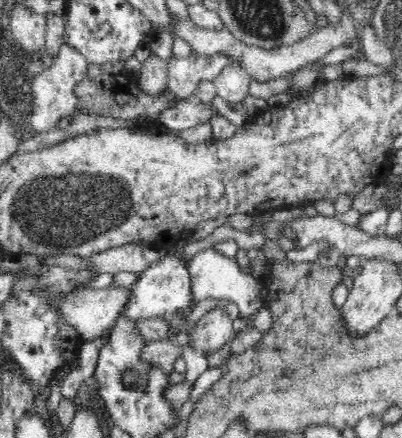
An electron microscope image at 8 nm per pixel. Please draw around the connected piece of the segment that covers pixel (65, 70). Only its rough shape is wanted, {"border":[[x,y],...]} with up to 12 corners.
{"border":[[64,40],[59,57],[31,82],[39,132],[69,118],[72,87],[89,64]]}

